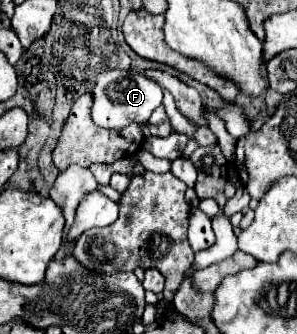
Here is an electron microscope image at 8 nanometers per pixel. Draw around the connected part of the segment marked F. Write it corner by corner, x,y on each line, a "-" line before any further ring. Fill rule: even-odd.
109,69
99,73
93,89
93,105
91,105
91,119
97,127
103,129
121,129
131,123
147,123
151,113
161,105
163,93
161,87
151,81
145,75
133,75
129,71
119,71
119,69
-
109,87
115,87
115,93
109,95

